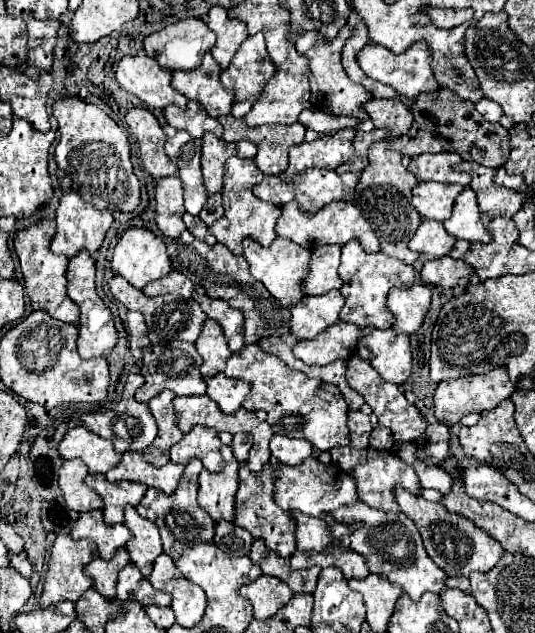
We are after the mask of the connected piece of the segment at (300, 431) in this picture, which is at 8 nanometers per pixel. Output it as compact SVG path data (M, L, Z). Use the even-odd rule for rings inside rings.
M256 344L246 346L242 354L232 354L230 360L226 362L224 374L240 378L250 384L250 394L246 396L242 406L248 410L264 410L276 434L288 438L304 438L322 452L334 446L346 446L346 442L350 442L346 426L348 406L338 386L290 370L280 358L262 352Z

